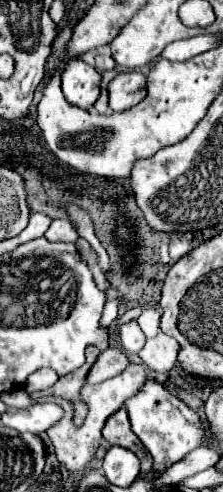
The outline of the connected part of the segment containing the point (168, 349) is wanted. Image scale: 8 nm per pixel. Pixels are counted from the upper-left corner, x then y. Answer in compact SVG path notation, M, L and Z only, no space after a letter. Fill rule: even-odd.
M159 333L147 339L145 347L139 351L139 357L143 365L147 365L149 369L157 373L167 373L171 367L175 367L177 351L179 351L179 343L173 337Z

